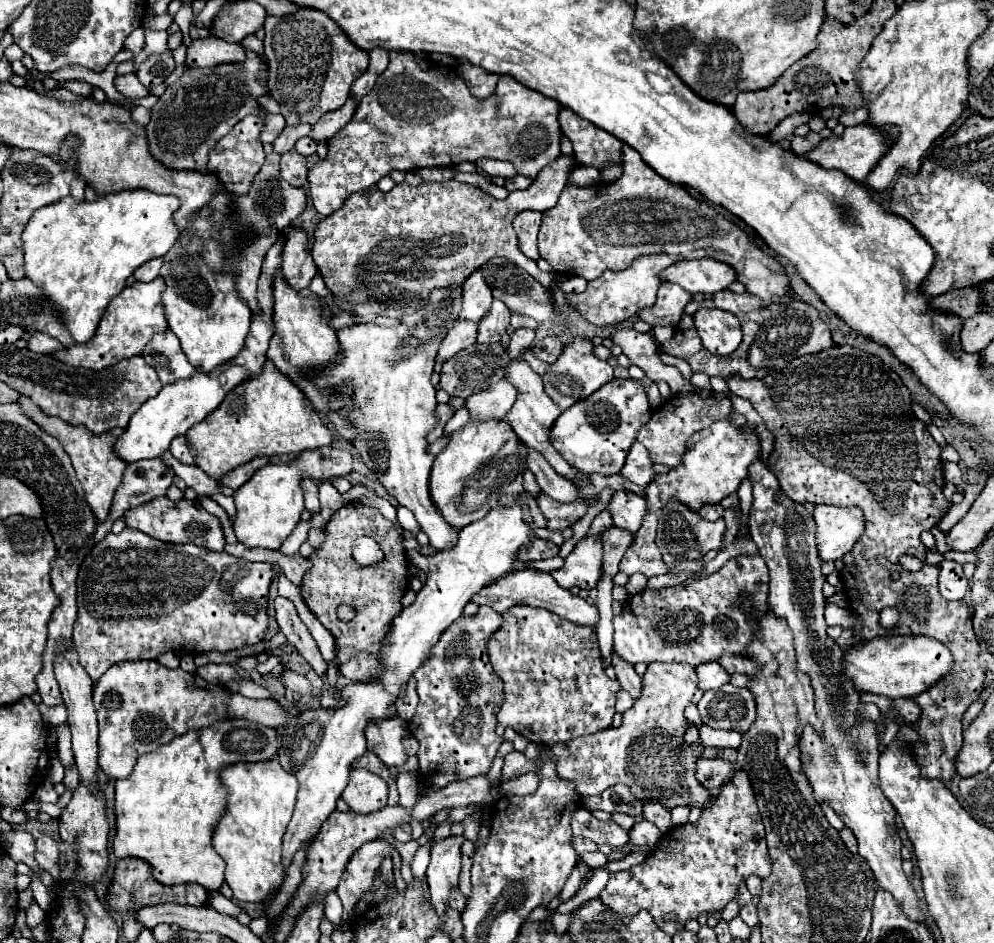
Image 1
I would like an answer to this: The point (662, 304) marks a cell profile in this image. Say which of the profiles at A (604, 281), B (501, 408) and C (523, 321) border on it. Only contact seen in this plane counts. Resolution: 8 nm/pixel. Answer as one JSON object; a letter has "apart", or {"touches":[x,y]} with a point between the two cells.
{"A":{"touches":[654,302]},"B":"apart","C":"apart"}

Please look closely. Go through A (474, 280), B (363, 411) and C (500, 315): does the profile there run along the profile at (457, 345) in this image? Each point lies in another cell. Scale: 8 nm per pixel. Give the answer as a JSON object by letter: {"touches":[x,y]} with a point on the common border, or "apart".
{"A":{"touches":[468,320]},"B":{"touches":[442,339]},"C":{"touches":[476,332]}}

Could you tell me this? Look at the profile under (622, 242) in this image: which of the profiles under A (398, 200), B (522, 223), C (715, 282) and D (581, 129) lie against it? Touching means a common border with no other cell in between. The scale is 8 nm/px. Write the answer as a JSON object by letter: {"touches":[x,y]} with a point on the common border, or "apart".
{"A":{"touches":[557,201]},"B":{"touches":[537,235]},"C":{"touches":[714,259]},"D":{"touches":[622,152]}}

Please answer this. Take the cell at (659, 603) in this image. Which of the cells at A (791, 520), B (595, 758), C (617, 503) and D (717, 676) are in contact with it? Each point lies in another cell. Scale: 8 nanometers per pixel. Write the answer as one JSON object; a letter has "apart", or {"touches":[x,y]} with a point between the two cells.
{"A":{"touches":[768,580]},"B":{"touches":[672,661]},"C":"apart","D":{"touches":[705,661]}}

